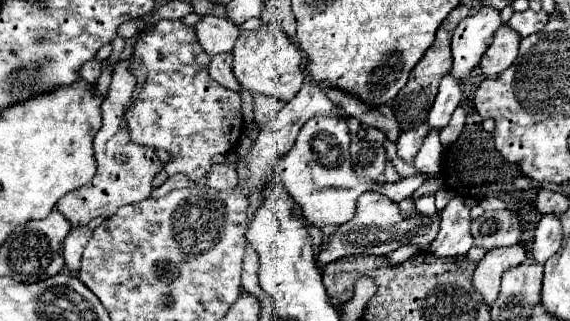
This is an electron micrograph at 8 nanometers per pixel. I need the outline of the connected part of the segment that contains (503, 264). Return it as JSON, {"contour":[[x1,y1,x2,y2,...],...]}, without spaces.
{"contour":[[519,243,511,247,493,249,477,263,477,269,473,273,473,285,483,295,483,299,491,305,497,299,503,273,525,261,527,261,527,251]]}

